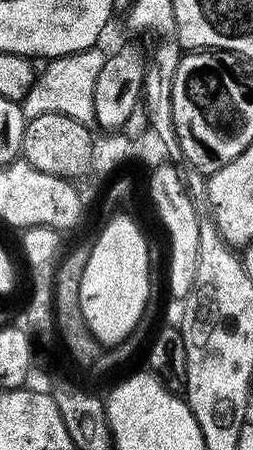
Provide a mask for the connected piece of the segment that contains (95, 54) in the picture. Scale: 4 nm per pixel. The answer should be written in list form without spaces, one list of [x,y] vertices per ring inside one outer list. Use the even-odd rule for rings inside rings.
[[[94,46],[83,51],[73,52],[69,56],[58,56],[50,59],[47,68],[38,73],[28,94],[21,101],[21,113],[26,121],[34,120],[42,114],[61,113],[74,118],[86,126],[94,123],[95,81],[106,60],[106,53]]]

